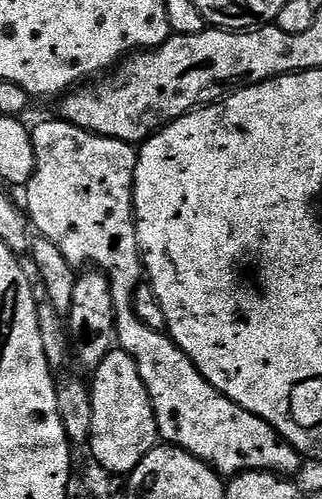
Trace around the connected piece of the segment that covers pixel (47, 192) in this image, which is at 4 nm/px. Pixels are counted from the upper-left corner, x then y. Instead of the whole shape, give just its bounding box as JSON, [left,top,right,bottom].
[23,119,303,475]

